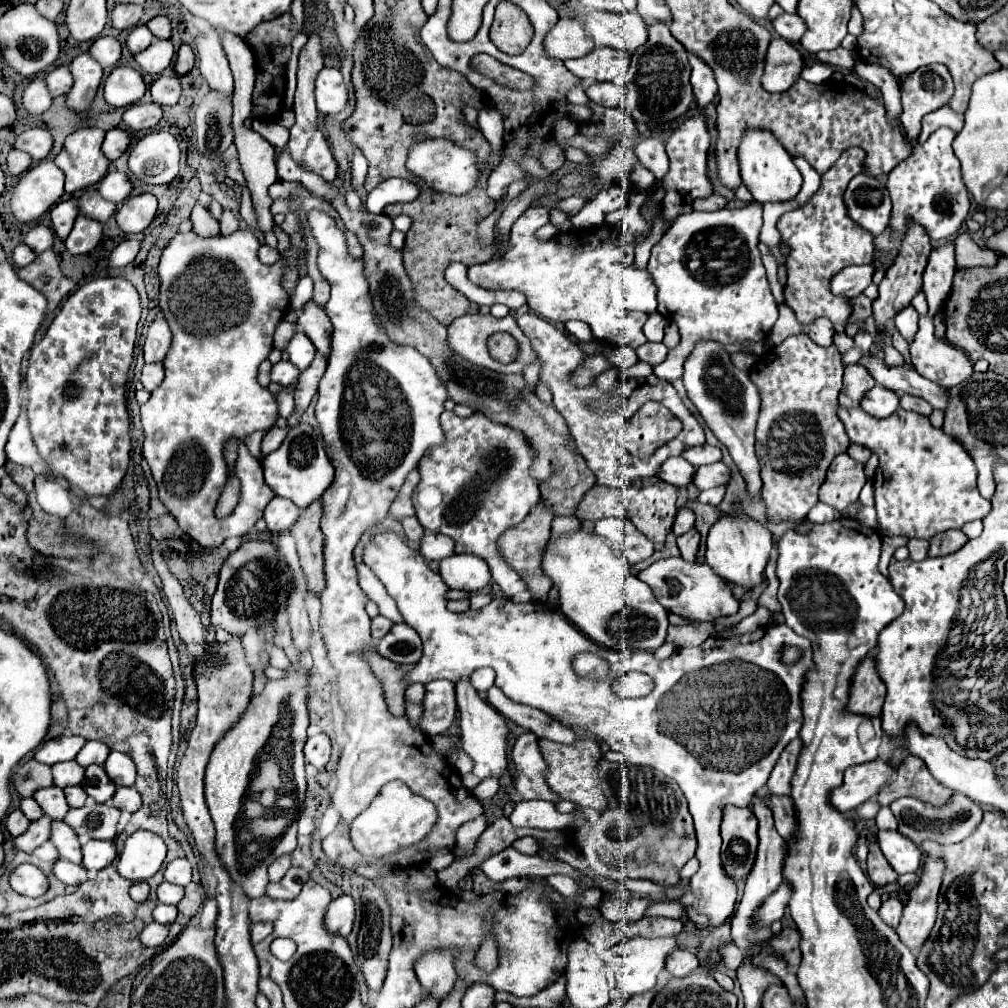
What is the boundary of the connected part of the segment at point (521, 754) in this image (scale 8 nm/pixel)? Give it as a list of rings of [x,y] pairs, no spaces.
[[[527,732],[517,738],[511,760],[515,764],[515,780],[509,788],[509,800],[511,802],[523,802],[523,800],[547,800],[557,804],[561,796],[553,794],[553,790],[545,782],[547,774],[547,762],[543,760],[537,744],[537,736]]]

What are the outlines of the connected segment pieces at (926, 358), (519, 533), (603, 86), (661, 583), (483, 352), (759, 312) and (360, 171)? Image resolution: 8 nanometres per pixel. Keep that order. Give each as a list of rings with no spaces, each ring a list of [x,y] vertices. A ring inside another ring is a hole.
[[[923,290],[917,292],[917,296],[913,298],[913,308],[919,312],[919,332],[915,334],[909,350],[911,350],[911,364],[915,366],[915,370],[923,376],[923,378],[929,378],[933,382],[937,382],[939,386],[945,386],[945,388],[951,388],[963,380],[967,380],[973,372],[973,366],[971,366],[971,360],[965,356],[963,350],[955,348],[955,346],[949,346],[947,342],[939,340],[935,336],[935,330],[933,330],[933,320],[925,316],[927,312],[927,302],[925,302],[925,294]]]
[[[537,504],[537,508],[515,528],[507,530],[501,538],[499,538],[499,550],[505,556],[505,560],[509,562],[509,566],[519,572],[519,576],[527,582],[529,590],[533,592],[533,598],[539,602],[547,600],[547,592],[551,590],[553,582],[549,582],[549,576],[541,570],[541,558],[545,554],[545,546],[549,544],[549,530],[551,530],[551,520],[553,514],[545,504]]]
[[[597,82],[585,88],[585,94],[589,96],[591,102],[605,106],[605,108],[615,108],[621,104],[621,92],[613,82]]]
[[[665,558],[665,560],[657,560],[653,562],[649,568],[641,570],[637,574],[645,584],[651,586],[655,598],[661,602],[661,606],[665,606],[667,612],[685,616],[685,618],[693,618],[693,620],[707,620],[713,622],[719,616],[731,616],[739,610],[739,602],[733,598],[733,592],[729,590],[729,586],[721,582],[721,578],[717,574],[713,574],[713,570],[707,564],[691,564],[685,562],[683,558]]]
[[[467,314],[467,316],[461,316],[457,320],[453,320],[449,324],[449,344],[451,344],[451,350],[455,354],[461,354],[465,360],[477,364],[477,366],[483,366],[483,368],[489,368],[489,370],[495,370],[495,372],[503,372],[503,374],[515,374],[515,372],[523,372],[525,364],[531,362],[535,358],[535,352],[529,344],[529,338],[525,338],[525,334],[519,330],[517,322],[511,318],[511,316],[505,316],[505,318],[493,318],[491,314]],[[495,332],[507,332],[507,334],[513,334],[513,338],[519,342],[519,352],[517,352],[517,358],[511,362],[511,364],[501,364],[497,360],[491,358],[489,354],[489,348],[487,348],[487,340],[491,334]]]
[[[751,202],[745,208],[723,208],[715,212],[691,212],[679,216],[673,226],[663,234],[663,238],[653,246],[649,258],[649,274],[657,286],[657,312],[663,318],[675,322],[681,340],[679,346],[671,350],[667,358],[655,366],[655,374],[667,382],[683,376],[683,362],[697,342],[707,340],[721,344],[764,341],[778,319],[778,303],[775,302],[765,266],[761,262],[761,252],[757,248],[761,232],[761,204]]]
[[[355,150],[353,162],[351,162],[351,188],[353,188],[353,190],[363,188],[365,176],[367,176],[367,160],[363,158],[361,150]]]

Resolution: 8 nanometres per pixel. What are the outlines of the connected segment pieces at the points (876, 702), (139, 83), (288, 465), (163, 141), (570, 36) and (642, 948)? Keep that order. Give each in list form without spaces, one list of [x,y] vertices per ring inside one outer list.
[[[867,656],[861,660],[851,678],[849,702],[845,710],[863,716],[881,716],[883,698],[885,698],[885,684],[877,676],[873,658]]]
[[[117,66],[105,80],[105,100],[115,108],[135,104],[145,94],[143,76],[129,66]]]
[[[297,424],[291,428],[283,444],[263,458],[263,470],[265,470],[265,482],[271,486],[275,496],[289,498],[299,508],[307,508],[313,500],[321,498],[321,494],[329,488],[333,482],[333,466],[325,454],[323,444],[317,444],[311,438],[309,424]]]
[[[169,132],[143,136],[129,152],[129,170],[145,184],[169,184],[179,172],[179,144]]]
[[[561,18],[545,36],[543,46],[545,54],[557,60],[581,58],[595,48],[593,40],[585,36],[583,26],[573,18]]]
[[[633,938],[617,944],[613,948],[617,988],[627,996],[653,990],[657,976],[665,966],[665,958],[675,944],[675,938]]]

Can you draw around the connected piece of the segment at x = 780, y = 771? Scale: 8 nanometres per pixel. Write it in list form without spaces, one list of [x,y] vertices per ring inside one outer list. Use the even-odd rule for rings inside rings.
[[[795,738],[781,752],[781,756],[779,756],[769,780],[767,780],[767,788],[771,794],[789,796],[789,786],[791,786],[791,778],[797,768],[797,760],[801,756],[801,746],[803,746],[801,738]]]

